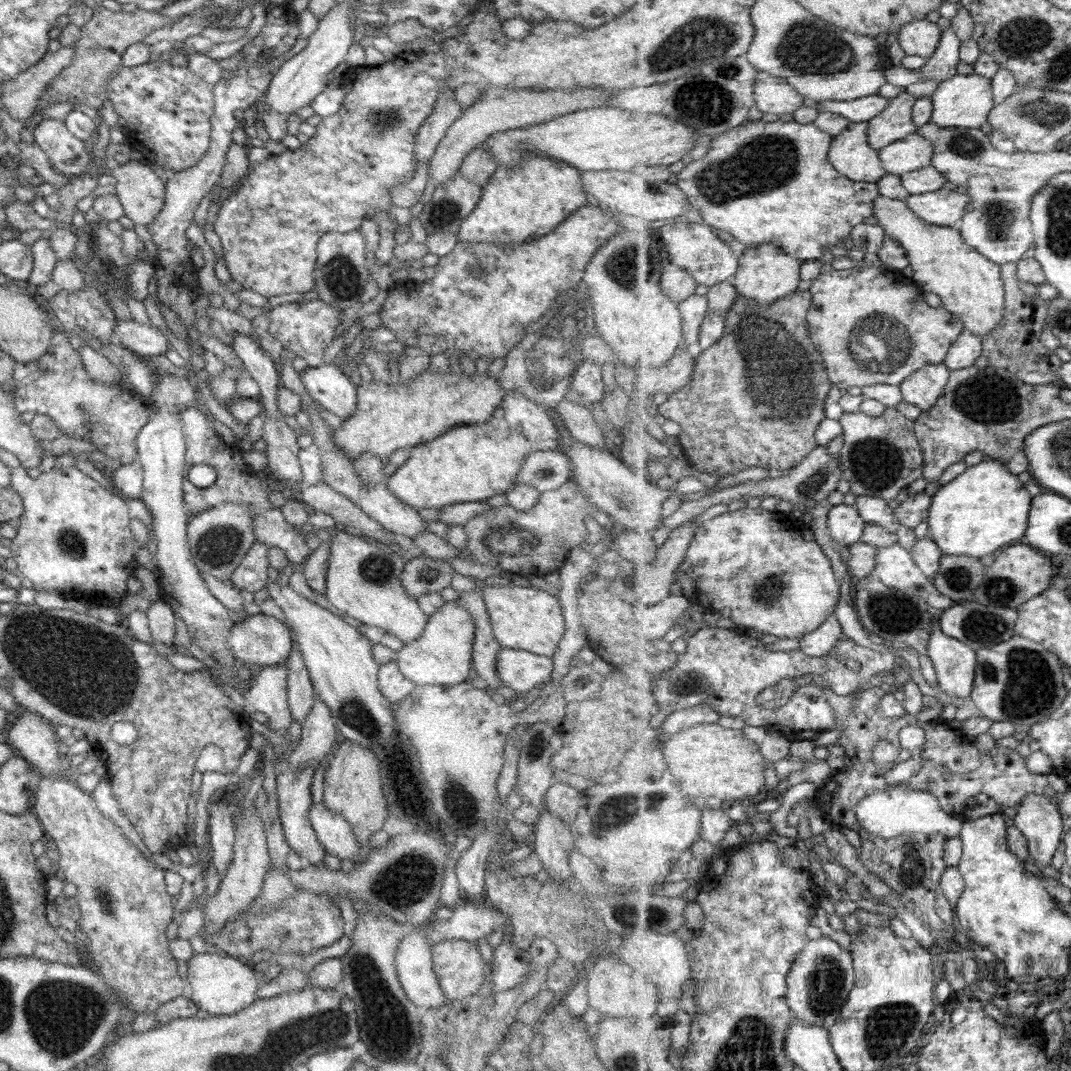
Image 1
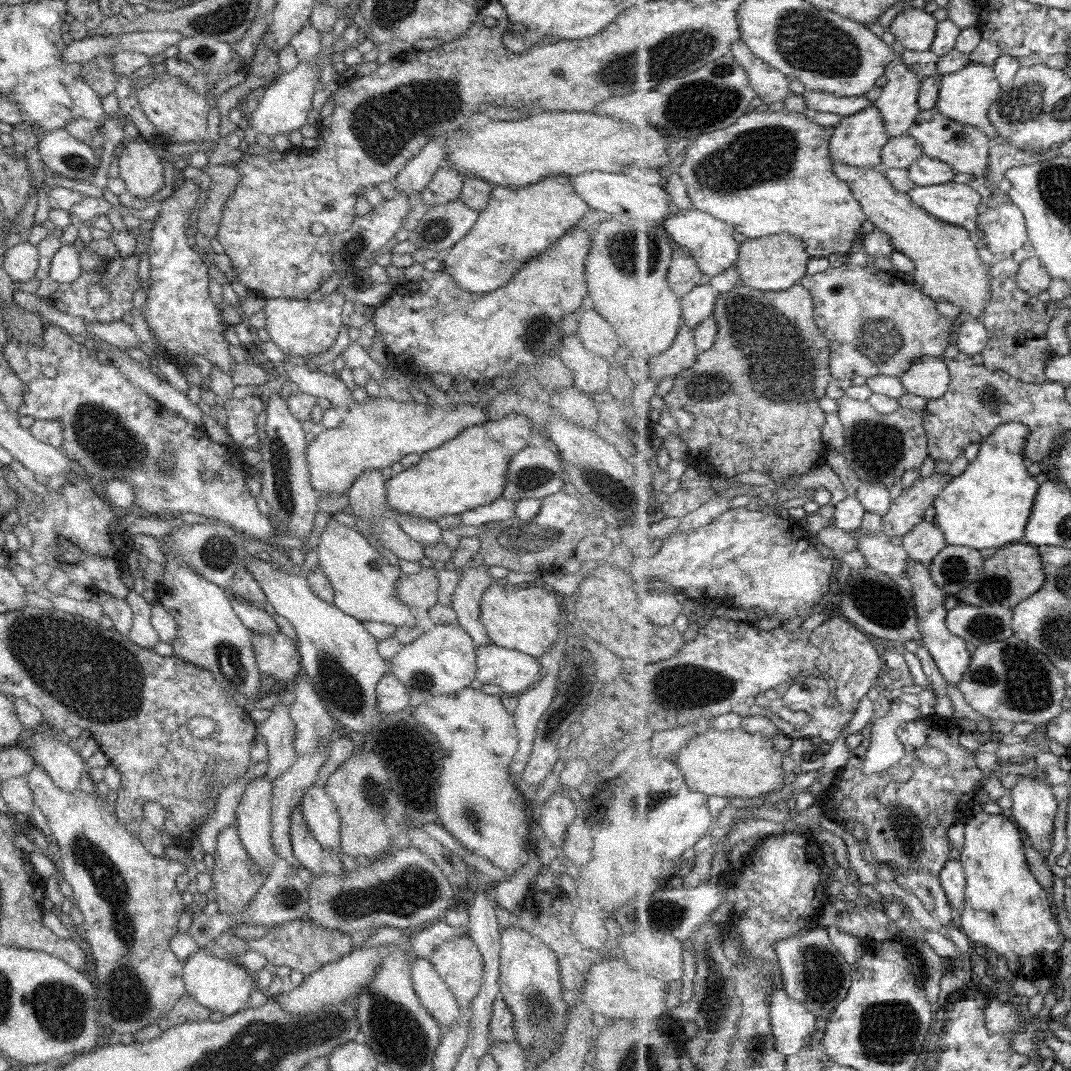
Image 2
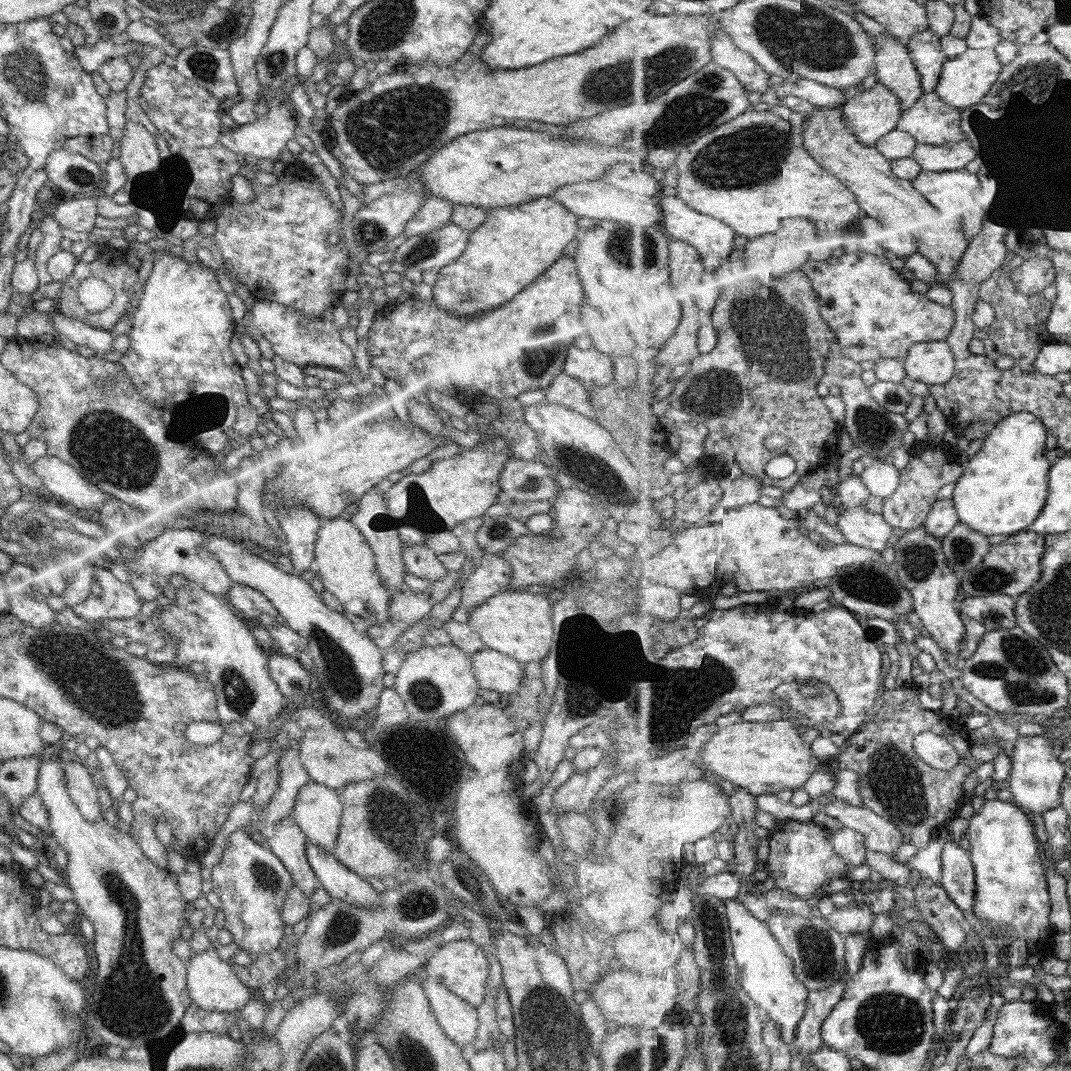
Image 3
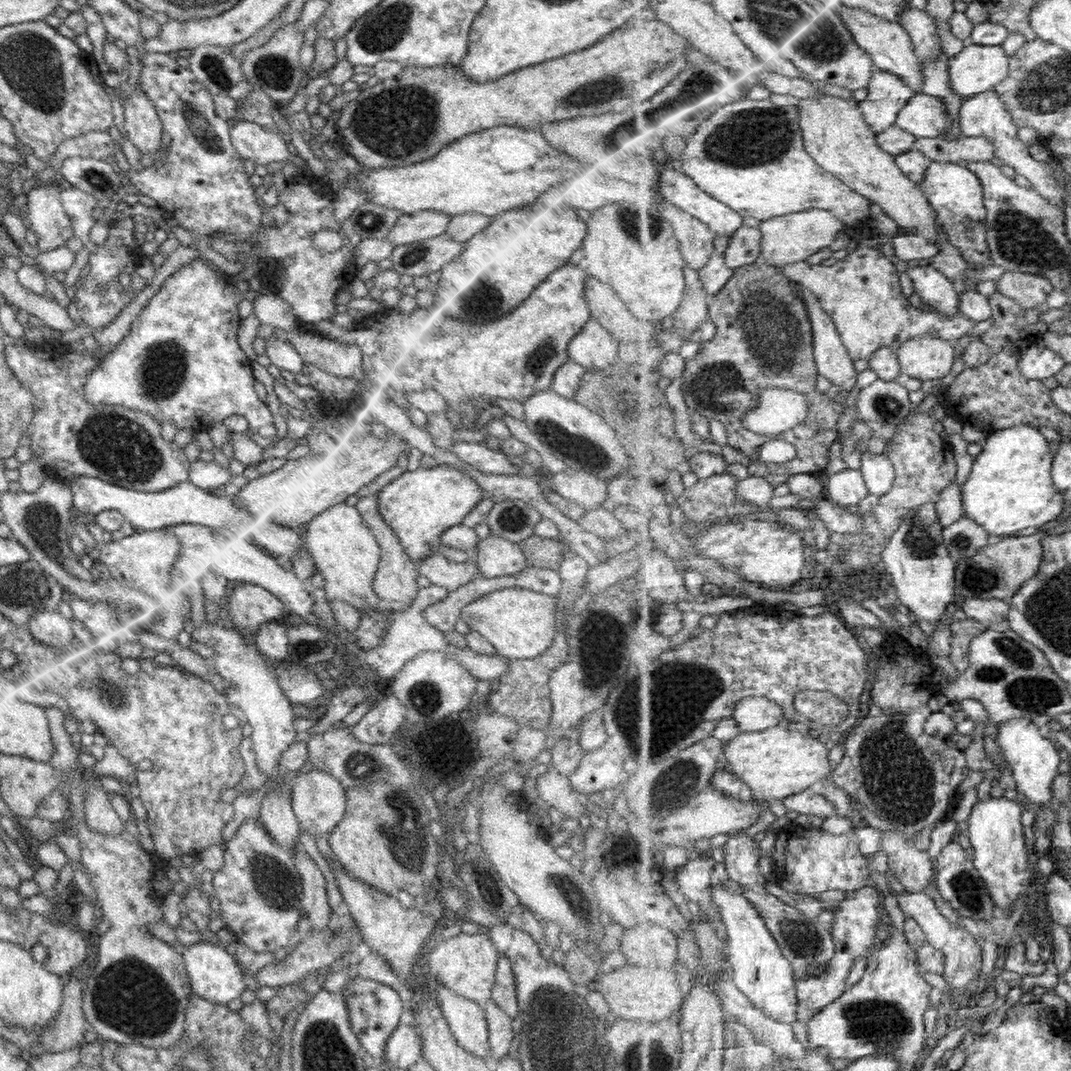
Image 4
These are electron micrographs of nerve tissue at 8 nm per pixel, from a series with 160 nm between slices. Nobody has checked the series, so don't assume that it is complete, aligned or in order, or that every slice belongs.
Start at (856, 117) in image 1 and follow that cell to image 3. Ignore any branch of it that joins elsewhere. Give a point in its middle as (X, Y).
(820, 95)

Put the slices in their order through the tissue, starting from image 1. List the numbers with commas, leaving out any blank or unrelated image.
1, 2, 3, 4

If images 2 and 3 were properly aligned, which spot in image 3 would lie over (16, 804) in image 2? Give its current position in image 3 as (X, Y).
(18, 809)

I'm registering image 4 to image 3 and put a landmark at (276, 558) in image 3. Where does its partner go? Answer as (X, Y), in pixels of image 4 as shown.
(277, 551)

